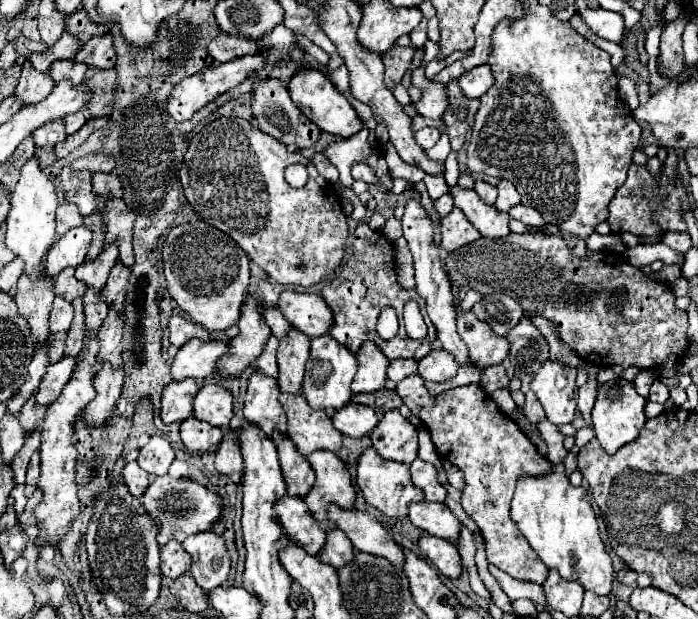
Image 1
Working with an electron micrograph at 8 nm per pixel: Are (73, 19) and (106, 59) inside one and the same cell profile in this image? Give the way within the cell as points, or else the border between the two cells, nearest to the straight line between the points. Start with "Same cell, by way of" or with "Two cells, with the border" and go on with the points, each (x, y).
Two cells, with the border (81, 45), (86, 45), (86, 42), (88, 42), (88, 40), (91, 40), (93, 37), (108, 34)

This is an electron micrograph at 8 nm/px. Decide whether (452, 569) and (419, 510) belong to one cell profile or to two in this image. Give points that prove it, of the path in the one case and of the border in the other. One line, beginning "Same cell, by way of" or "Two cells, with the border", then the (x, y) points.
Two cells, with the border (424, 534), (437, 536), (438, 538), (444, 538), (444, 540), (449, 540), (450, 542), (457, 543)

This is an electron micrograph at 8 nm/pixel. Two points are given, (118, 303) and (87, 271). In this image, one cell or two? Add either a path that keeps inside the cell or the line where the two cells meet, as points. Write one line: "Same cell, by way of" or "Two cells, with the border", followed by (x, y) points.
Two cells, with the border (99, 291), (102, 290), (102, 288), (106, 285), (108, 276), (110, 275), (110, 272), (112, 271), (114, 264), (116, 264), (116, 262), (118, 261)

